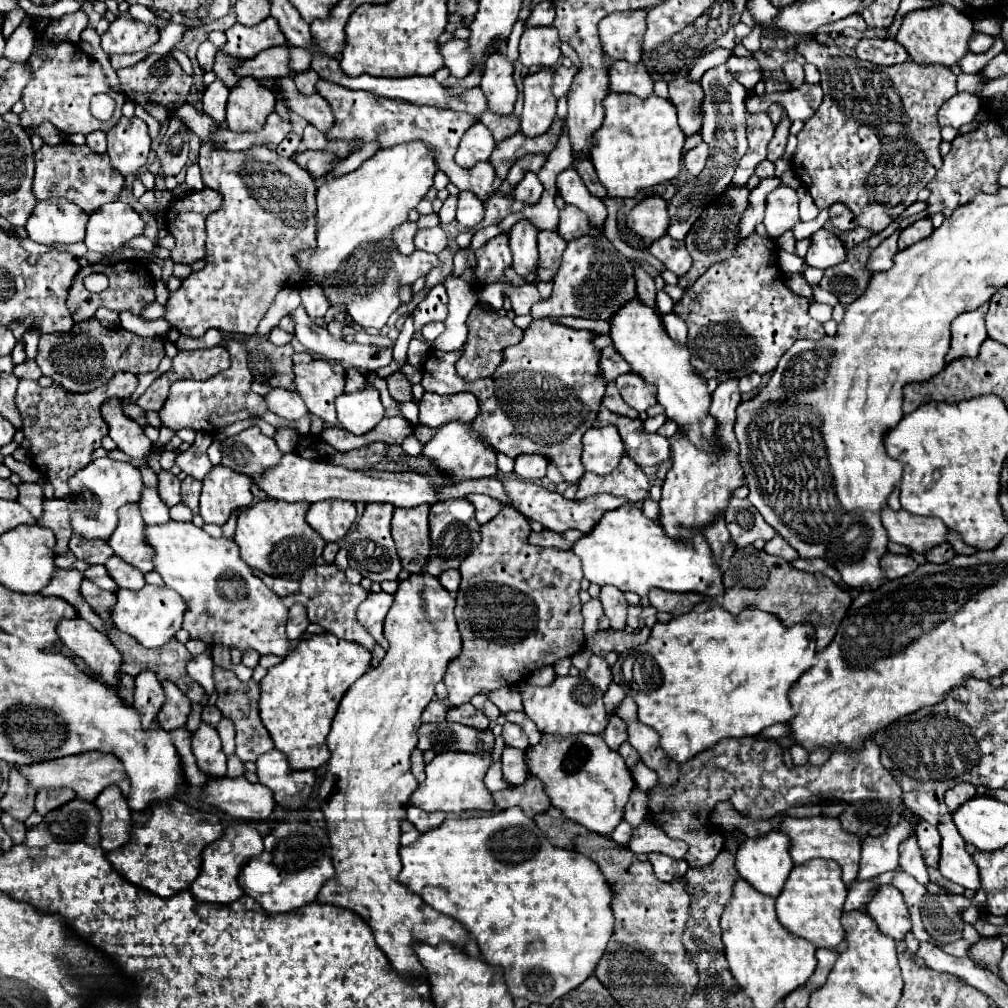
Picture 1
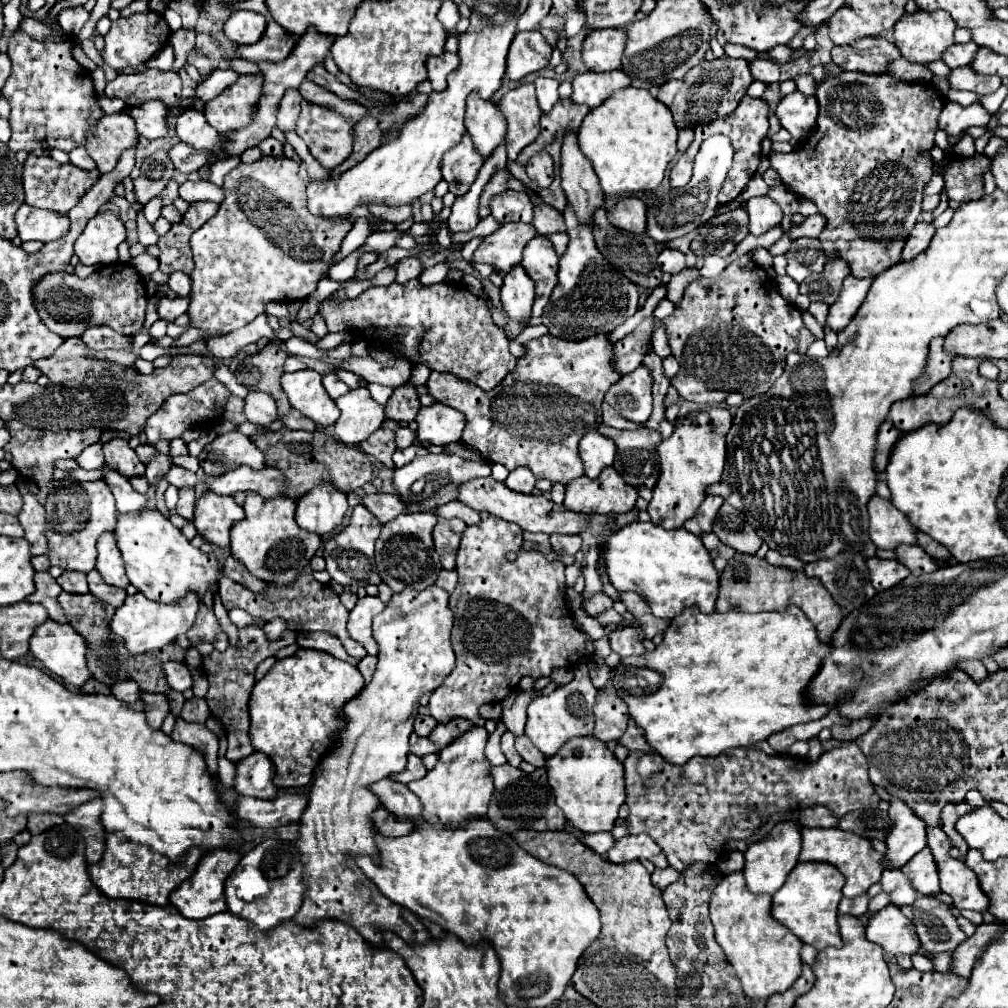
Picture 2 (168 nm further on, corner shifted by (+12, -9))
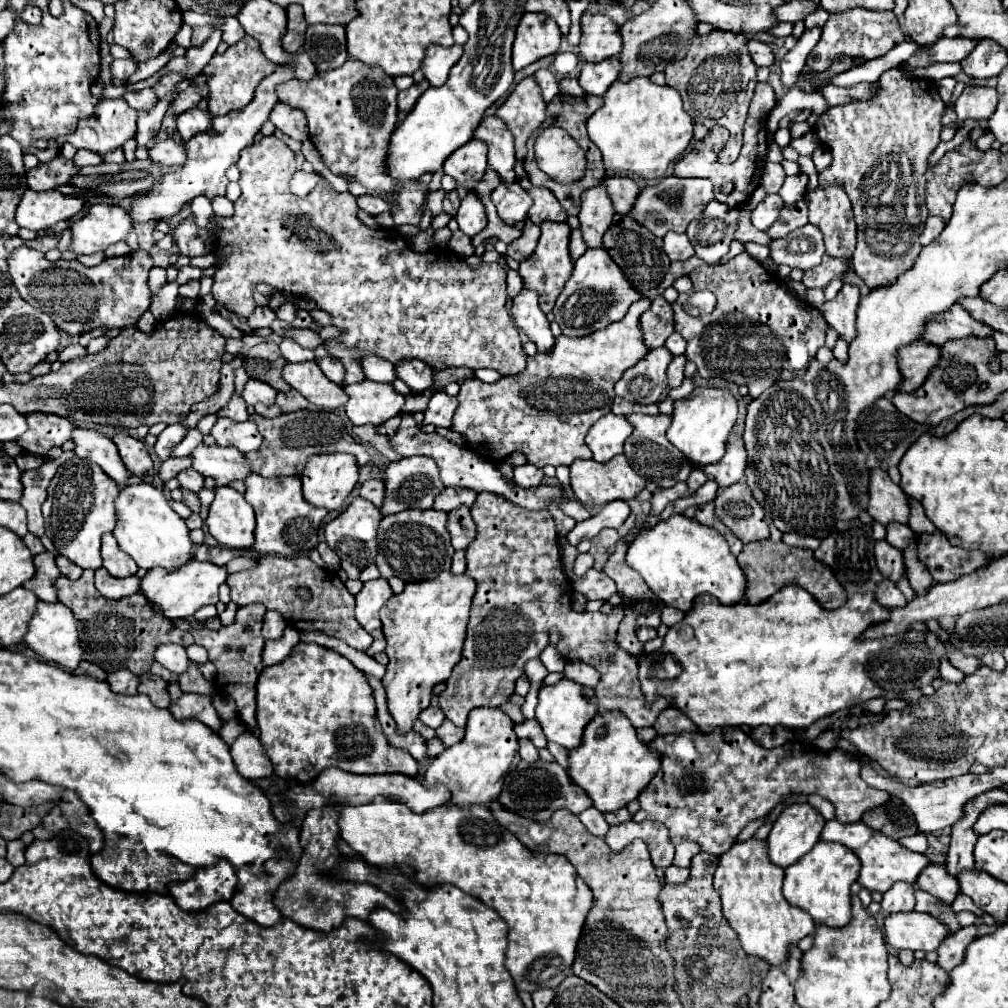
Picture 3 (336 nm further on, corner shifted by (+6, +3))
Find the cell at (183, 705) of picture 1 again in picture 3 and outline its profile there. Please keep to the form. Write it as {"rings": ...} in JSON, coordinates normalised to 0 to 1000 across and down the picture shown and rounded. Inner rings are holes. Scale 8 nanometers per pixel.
{"rings":[[[145,671],[141,673],[141,679],[137,681],[137,687],[145,688],[153,700],[157,702],[167,702],[169,700],[169,688],[165,685],[165,677],[157,671]]]}

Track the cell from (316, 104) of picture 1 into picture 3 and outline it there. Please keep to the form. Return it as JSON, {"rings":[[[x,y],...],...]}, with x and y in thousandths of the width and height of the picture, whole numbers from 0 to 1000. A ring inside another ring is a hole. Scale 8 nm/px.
{"rings":[[[345,58],[337,67],[313,71],[308,79],[292,77],[276,85],[276,99],[286,105],[296,105],[304,113],[308,139],[317,151],[323,167],[333,175],[353,177],[365,188],[381,190],[393,224],[415,224],[417,206],[427,188],[413,179],[391,181],[391,177],[383,173],[383,149],[395,125],[393,93],[395,87],[391,85],[391,77],[383,75],[375,65],[363,65],[351,58]]]}

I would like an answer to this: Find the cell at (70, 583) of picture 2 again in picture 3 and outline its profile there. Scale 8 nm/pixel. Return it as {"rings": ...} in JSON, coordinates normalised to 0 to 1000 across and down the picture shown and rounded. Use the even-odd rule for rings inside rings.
{"rings":[[[56,552],[56,562],[58,562],[58,565],[60,565],[60,569],[62,571],[65,571],[65,573],[69,573],[69,575],[77,575],[79,573],[79,569],[83,567],[81,563],[77,563],[73,558],[69,558],[69,556],[65,556],[65,552]]]}

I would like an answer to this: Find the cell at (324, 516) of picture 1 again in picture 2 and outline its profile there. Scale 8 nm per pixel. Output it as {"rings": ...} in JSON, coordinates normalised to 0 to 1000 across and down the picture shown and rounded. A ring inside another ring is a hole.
{"rings":[[[313,482],[296,496],[294,520],[315,532],[329,530],[341,518],[345,506],[343,490],[331,482]]]}

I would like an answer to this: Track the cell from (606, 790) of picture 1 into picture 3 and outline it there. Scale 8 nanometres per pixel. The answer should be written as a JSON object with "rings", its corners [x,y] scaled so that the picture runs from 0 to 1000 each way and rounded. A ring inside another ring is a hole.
{"rings":[[[599,706],[591,708],[581,720],[575,742],[565,746],[563,768],[569,778],[581,784],[589,796],[589,802],[595,806],[609,806],[633,792],[653,764],[655,748],[631,730],[631,722],[625,718],[625,714],[613,706]]]}

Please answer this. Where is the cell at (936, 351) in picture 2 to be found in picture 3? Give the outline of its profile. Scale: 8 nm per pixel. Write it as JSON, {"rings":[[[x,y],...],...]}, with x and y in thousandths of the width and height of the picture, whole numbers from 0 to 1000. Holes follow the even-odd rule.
{"rings":[[[917,337],[905,339],[903,343],[895,343],[895,347],[891,347],[891,365],[895,367],[895,383],[891,387],[893,389],[911,387],[917,381],[923,367],[929,363],[931,351],[933,345]]]}

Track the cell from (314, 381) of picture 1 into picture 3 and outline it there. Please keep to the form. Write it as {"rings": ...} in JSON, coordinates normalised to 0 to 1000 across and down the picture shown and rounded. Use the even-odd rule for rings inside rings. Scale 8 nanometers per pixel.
{"rings":[[[312,357],[300,359],[300,361],[284,361],[282,363],[282,377],[292,387],[296,387],[306,399],[310,399],[317,405],[333,407],[343,401],[341,385],[327,379]]]}

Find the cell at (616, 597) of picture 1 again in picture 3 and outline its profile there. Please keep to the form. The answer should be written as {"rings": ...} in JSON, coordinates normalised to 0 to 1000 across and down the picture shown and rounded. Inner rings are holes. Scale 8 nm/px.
{"rings":[[[583,565],[577,573],[567,573],[569,583],[581,593],[581,595],[603,595],[607,589],[611,589],[609,575],[603,573],[595,565]]]}

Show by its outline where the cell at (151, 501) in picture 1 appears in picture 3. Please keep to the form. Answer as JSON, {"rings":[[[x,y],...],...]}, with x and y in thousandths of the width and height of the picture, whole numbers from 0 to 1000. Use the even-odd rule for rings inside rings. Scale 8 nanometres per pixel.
{"rings":[[[73,425],[71,438],[73,438],[75,452],[95,458],[113,478],[123,480],[125,474],[129,472],[129,468],[125,466],[125,462],[119,456],[119,450],[117,450],[113,438],[107,433],[99,431],[97,427]]]}

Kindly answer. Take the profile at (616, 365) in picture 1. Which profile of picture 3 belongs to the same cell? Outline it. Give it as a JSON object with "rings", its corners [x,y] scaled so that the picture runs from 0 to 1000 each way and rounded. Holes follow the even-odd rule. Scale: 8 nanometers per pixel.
{"rings":[[[651,294],[647,300],[647,306],[637,313],[635,317],[639,337],[643,345],[659,343],[661,335],[669,329],[669,308],[667,304],[657,296]]]}

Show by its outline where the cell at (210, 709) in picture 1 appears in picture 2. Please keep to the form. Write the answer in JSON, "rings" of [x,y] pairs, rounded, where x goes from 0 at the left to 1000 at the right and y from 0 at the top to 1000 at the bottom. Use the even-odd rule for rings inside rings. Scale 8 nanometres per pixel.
{"rings":[[[190,692],[181,702],[181,714],[185,714],[185,716],[202,718],[206,710],[208,710],[208,704],[206,704],[202,692]]]}

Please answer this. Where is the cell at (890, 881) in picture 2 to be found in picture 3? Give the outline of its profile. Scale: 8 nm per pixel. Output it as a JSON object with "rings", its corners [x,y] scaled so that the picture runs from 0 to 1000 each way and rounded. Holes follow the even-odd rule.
{"rings":[[[889,875],[875,891],[875,903],[881,907],[887,905],[905,905],[907,903],[907,879],[899,875]]]}

